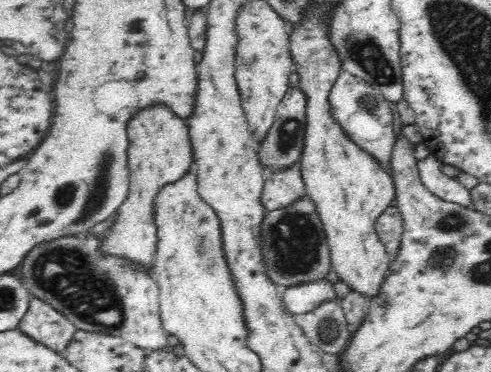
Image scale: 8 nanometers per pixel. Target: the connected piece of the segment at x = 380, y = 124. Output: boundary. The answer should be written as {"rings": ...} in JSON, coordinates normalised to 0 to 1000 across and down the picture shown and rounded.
{"rings":[[[697,188],[676,226],[666,269],[674,312],[711,368],[715,384],[723,384],[733,401],[760,419],[782,460],[796,460],[794,425],[804,387],[798,336],[813,325],[804,290],[790,277],[770,237]]]}

